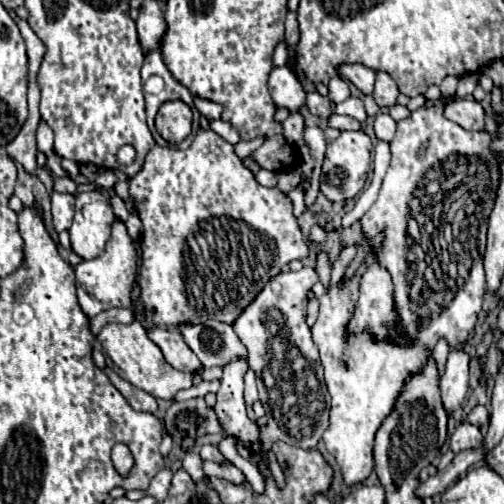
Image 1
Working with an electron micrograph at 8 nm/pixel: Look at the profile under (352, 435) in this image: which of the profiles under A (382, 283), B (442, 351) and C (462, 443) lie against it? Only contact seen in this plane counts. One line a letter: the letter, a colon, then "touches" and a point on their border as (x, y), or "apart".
A: touches (393, 304)
B: touches (438, 342)
C: apart

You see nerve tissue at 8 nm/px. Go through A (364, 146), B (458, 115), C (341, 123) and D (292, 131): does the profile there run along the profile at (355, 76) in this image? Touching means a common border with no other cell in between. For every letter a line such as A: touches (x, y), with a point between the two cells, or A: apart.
A: apart
B: apart
C: apart
D: apart

